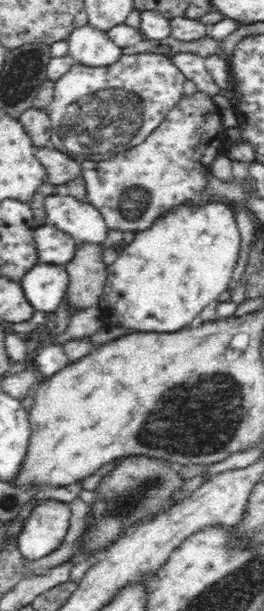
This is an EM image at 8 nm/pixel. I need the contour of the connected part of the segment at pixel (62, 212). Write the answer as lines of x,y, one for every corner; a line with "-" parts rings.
71,195
68,196
47,196
44,198
45,215
48,223
59,230
71,235
75,242
101,242
107,238
109,229
101,212
94,204
87,200
78,200

